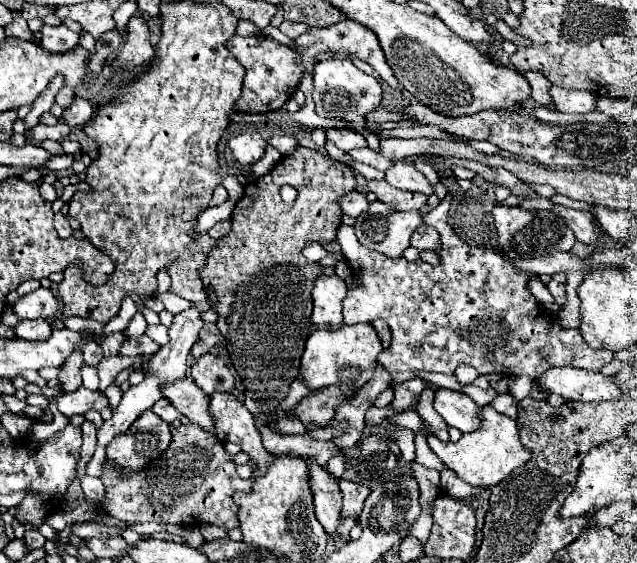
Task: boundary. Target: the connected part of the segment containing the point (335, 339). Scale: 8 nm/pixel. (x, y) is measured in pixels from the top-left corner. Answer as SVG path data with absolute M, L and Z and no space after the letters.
M354 324L342 328L320 328L312 332L306 340L306 350L302 354L300 372L310 392L320 390L324 386L338 386L342 392L354 392L364 386L376 368L376 356L382 352L382 340L376 336L372 324Z

